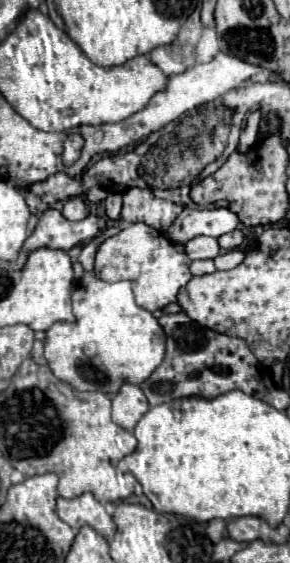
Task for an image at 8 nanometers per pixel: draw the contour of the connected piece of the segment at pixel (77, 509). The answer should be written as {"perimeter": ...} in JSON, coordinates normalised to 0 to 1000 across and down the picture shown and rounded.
{"perimeter":[[[293,874],[266,885],[197,885],[197,913],[217,927],[231,927],[259,945],[279,934],[314,934],[328,938],[355,956],[397,952],[397,927],[390,920],[362,909],[362,899],[328,888],[314,874]]]}

